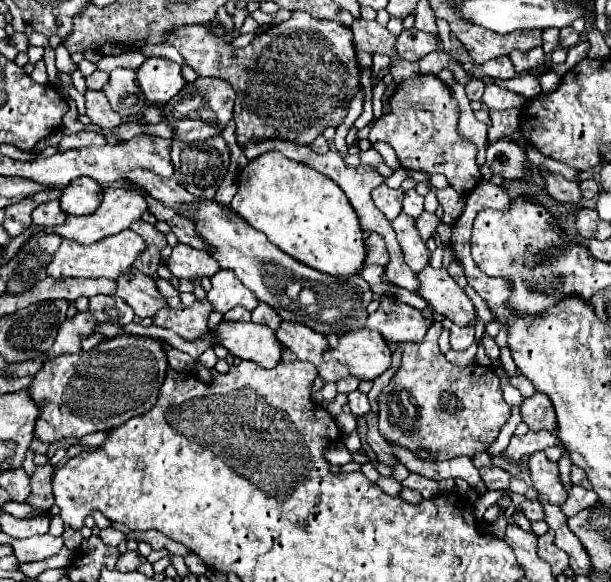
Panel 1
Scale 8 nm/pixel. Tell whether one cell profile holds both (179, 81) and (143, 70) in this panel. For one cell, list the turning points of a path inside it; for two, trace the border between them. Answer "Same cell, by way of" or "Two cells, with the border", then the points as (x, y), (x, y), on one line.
Same cell, by way of (146, 71)

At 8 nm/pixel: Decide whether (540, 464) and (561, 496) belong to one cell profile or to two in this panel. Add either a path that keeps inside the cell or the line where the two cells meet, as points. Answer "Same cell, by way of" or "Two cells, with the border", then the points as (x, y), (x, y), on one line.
Same cell, by way of (546, 483)

